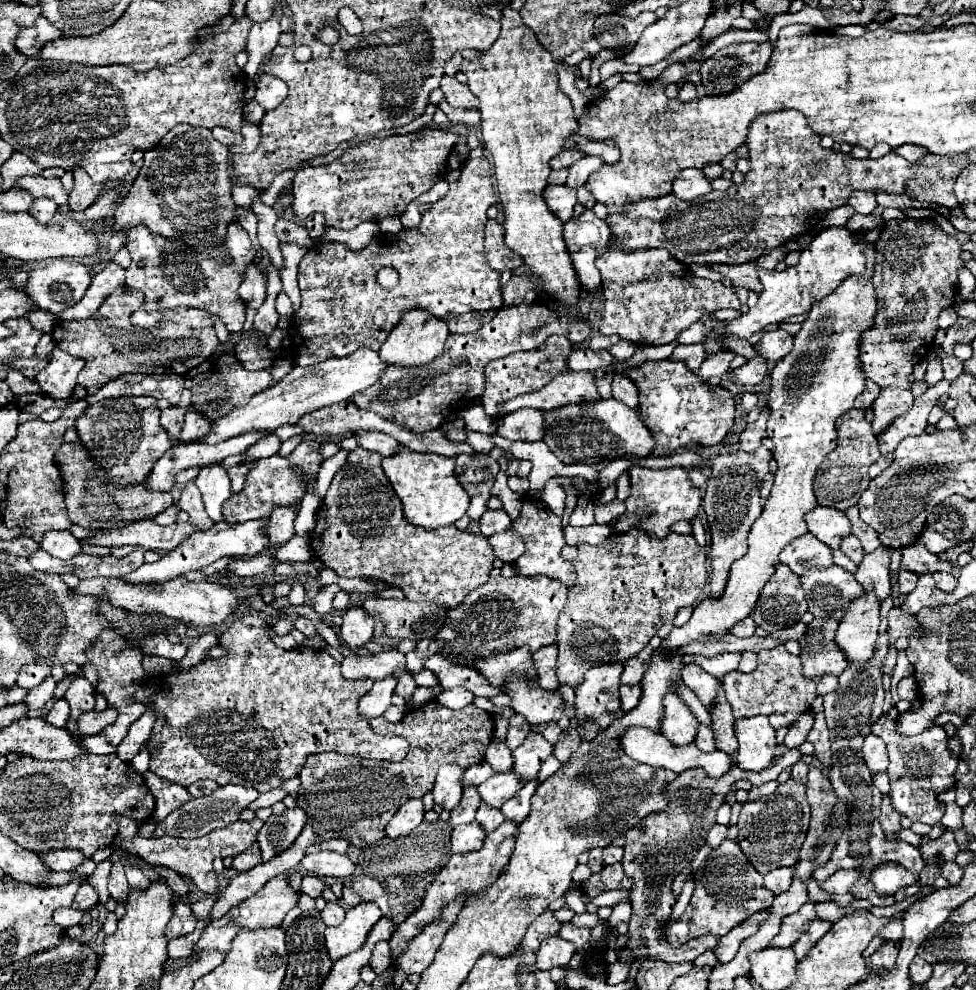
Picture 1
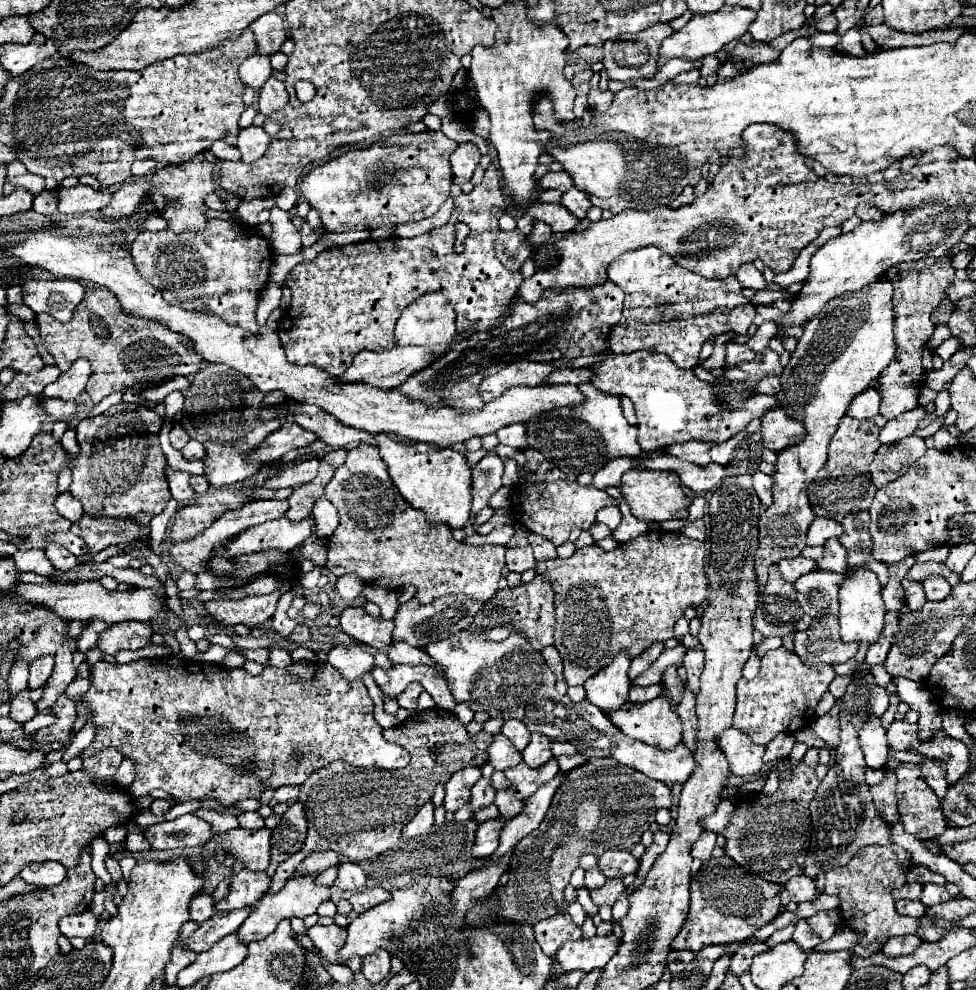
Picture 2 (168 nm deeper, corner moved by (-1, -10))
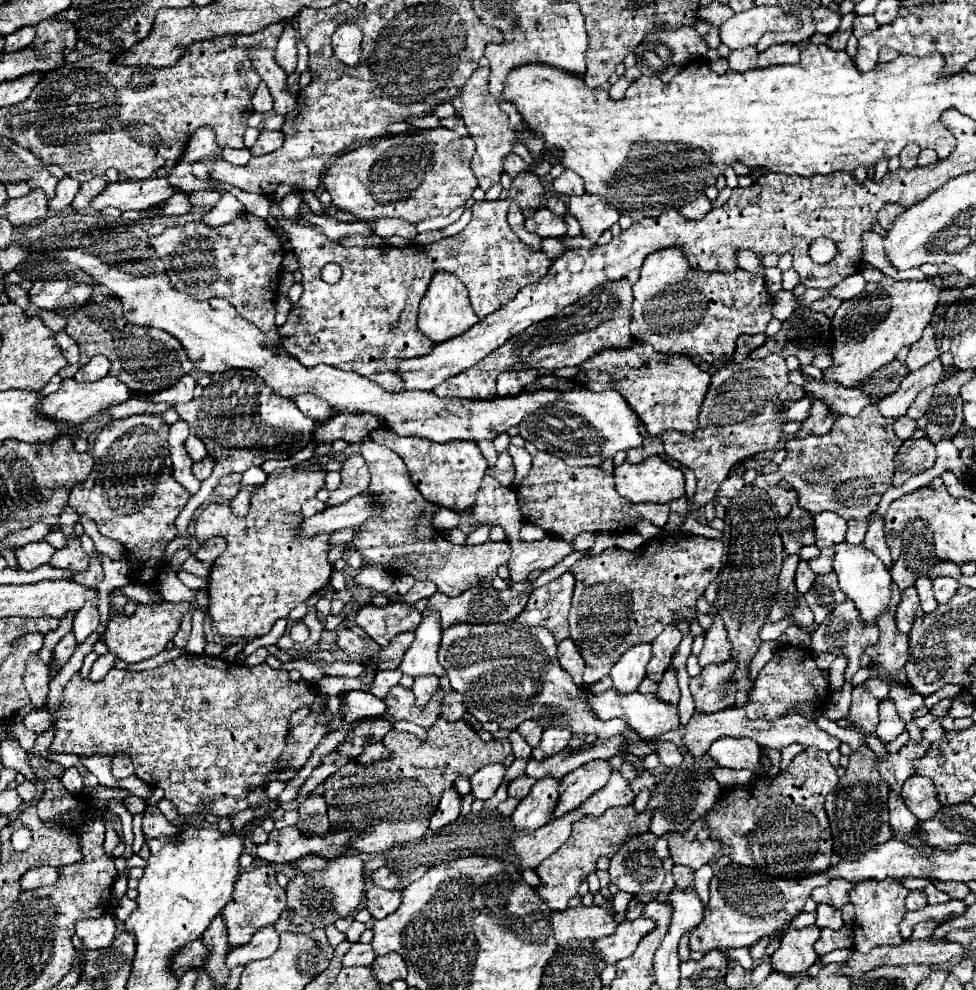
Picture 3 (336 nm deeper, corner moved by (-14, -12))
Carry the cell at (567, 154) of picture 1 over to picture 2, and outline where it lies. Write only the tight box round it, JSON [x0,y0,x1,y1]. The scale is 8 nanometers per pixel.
[539,172,573,192]

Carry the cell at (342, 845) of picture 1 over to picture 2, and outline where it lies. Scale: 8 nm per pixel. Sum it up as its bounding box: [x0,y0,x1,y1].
[297,850,339,874]

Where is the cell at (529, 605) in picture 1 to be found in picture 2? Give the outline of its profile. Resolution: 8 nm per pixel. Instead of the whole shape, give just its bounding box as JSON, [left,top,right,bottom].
[473,576,555,650]

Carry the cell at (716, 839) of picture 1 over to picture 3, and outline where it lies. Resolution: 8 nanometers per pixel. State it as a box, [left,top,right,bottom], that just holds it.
[670,834,722,870]

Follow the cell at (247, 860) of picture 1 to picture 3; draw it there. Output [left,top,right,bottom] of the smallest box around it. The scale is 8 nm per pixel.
[222,864,286,946]

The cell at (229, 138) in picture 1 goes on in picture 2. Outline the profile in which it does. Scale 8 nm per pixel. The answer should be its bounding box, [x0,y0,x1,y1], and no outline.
[211,140,241,160]

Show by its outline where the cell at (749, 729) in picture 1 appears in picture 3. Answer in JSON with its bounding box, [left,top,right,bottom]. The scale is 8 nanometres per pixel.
[708,736,764,770]

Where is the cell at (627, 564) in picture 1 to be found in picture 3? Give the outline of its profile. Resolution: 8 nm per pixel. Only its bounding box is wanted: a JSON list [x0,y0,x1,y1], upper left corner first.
[568,532,724,684]

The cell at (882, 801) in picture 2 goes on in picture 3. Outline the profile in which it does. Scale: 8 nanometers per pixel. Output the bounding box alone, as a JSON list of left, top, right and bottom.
[878,742,928,794]

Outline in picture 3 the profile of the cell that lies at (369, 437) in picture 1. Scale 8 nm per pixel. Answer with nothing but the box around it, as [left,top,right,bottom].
[292,396,330,424]

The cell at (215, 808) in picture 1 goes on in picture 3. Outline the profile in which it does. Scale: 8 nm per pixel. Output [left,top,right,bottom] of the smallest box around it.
[142,806,180,840]

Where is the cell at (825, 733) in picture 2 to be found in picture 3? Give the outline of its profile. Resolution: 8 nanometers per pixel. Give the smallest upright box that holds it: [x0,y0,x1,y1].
[846,686,878,734]

